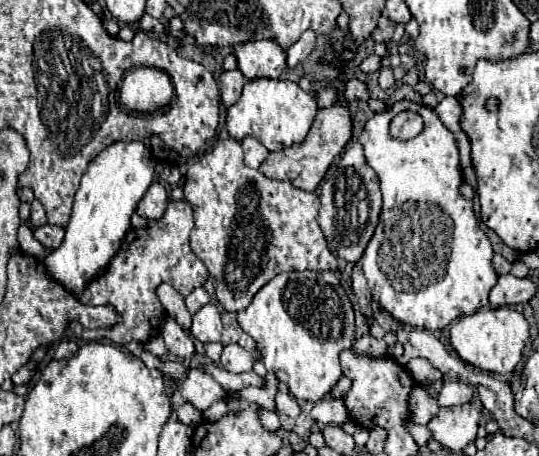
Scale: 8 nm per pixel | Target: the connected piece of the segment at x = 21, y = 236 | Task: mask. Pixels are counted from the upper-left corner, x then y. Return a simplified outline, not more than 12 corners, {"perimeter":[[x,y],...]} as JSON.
{"perimeter":[[28,223],[18,229],[20,249],[36,259],[46,249],[34,239]]}

